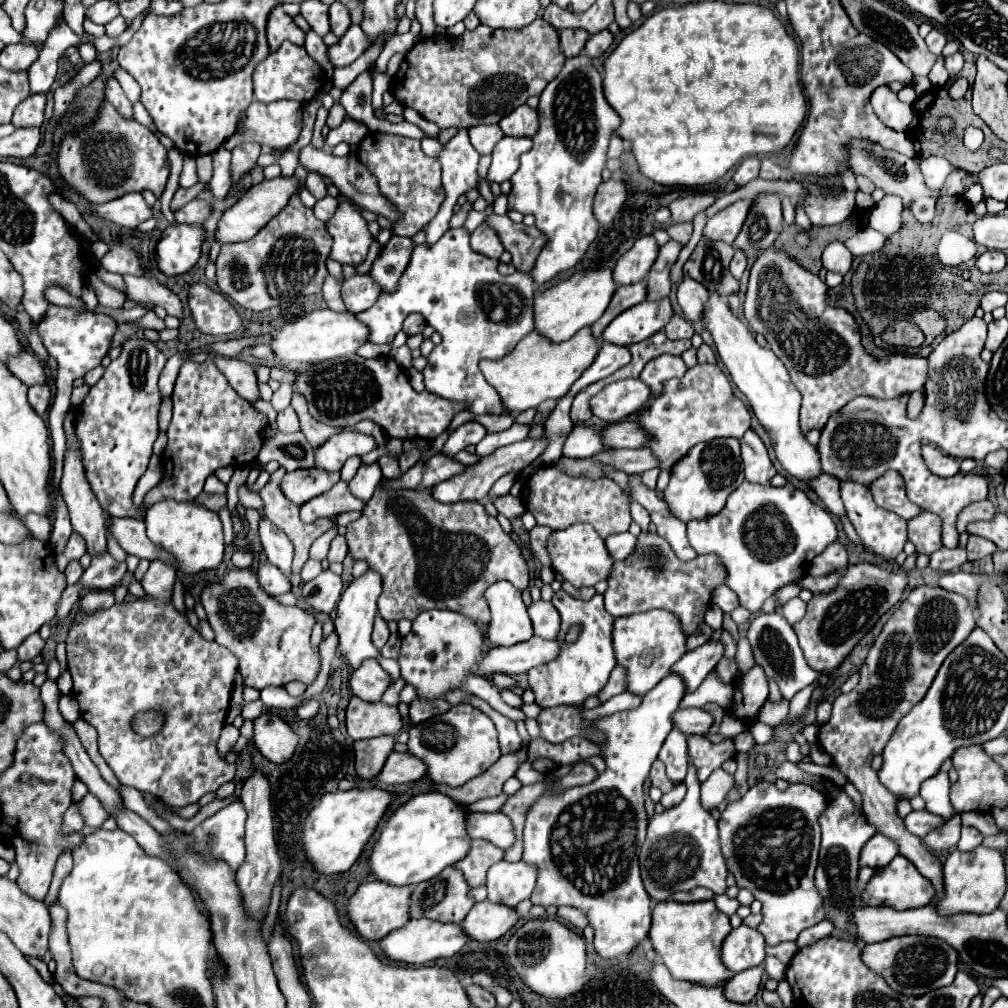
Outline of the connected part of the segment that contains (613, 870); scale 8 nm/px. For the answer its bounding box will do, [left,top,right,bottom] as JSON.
[522,675,686,959]

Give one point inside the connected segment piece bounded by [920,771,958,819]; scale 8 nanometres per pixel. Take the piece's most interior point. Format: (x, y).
(935, 792)

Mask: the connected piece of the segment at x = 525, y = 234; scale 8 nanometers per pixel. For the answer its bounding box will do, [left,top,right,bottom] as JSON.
[484,213,546,273]

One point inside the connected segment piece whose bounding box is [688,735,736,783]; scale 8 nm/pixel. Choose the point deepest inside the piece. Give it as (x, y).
(707, 756)

